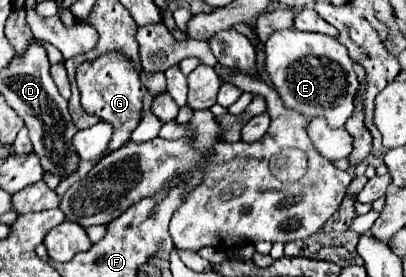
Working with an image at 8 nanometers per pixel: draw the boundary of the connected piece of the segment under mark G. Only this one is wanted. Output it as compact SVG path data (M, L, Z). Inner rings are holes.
M109 52L105 56L99 56L93 62L83 62L77 68L77 86L81 92L81 106L87 114L97 116L101 122L107 122L113 126L113 138L109 142L109 154L117 148L121 148L125 142L129 142L131 132L137 128L143 116L143 96L145 88L141 86L137 72L133 70L133 64L123 58L117 52Z

